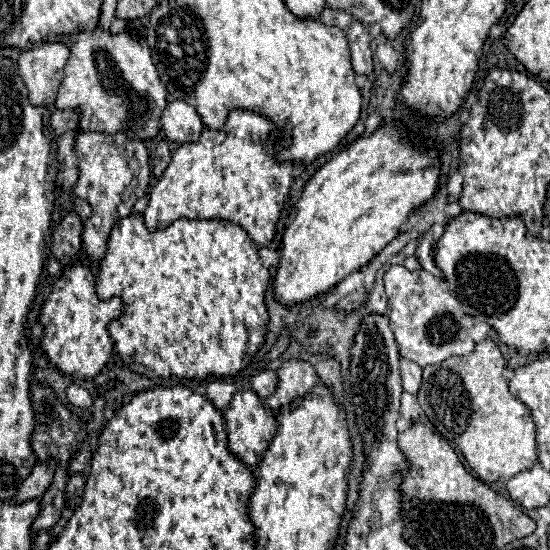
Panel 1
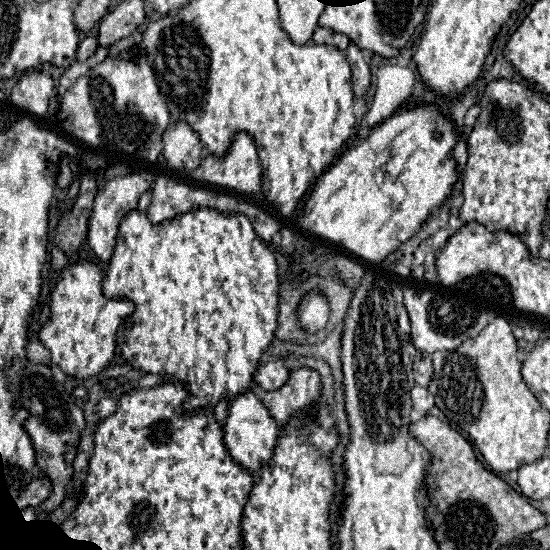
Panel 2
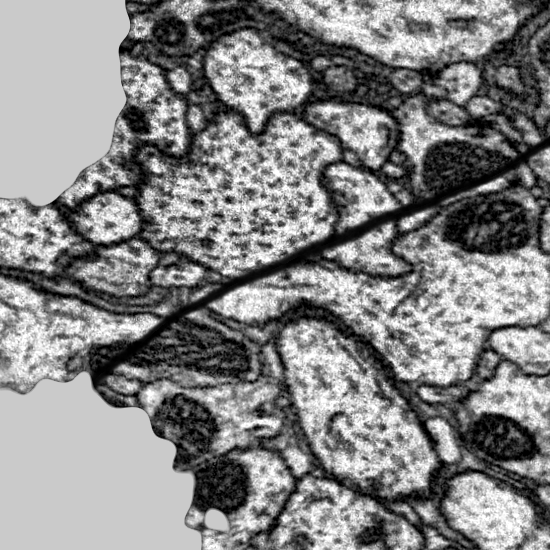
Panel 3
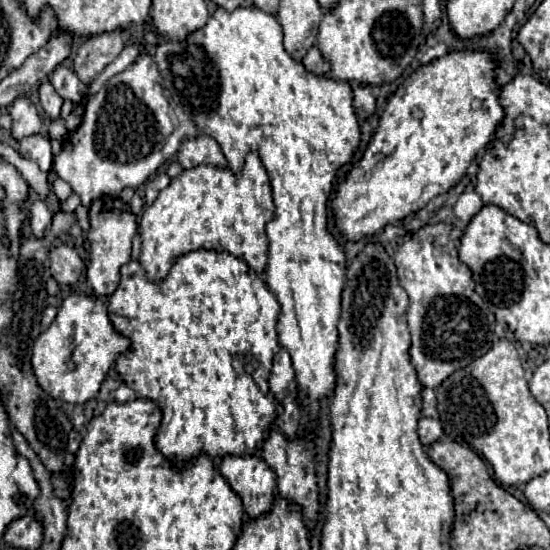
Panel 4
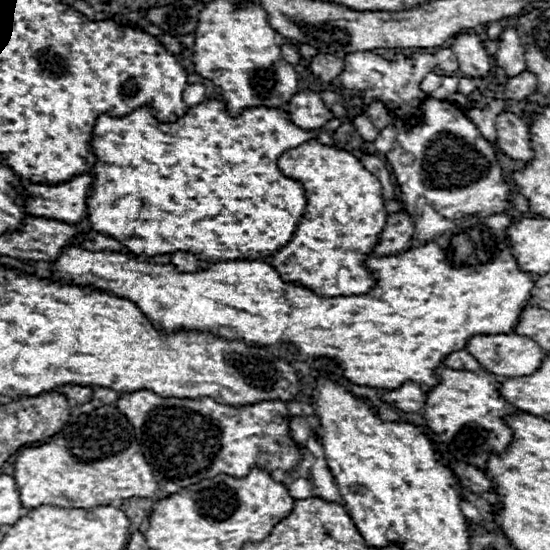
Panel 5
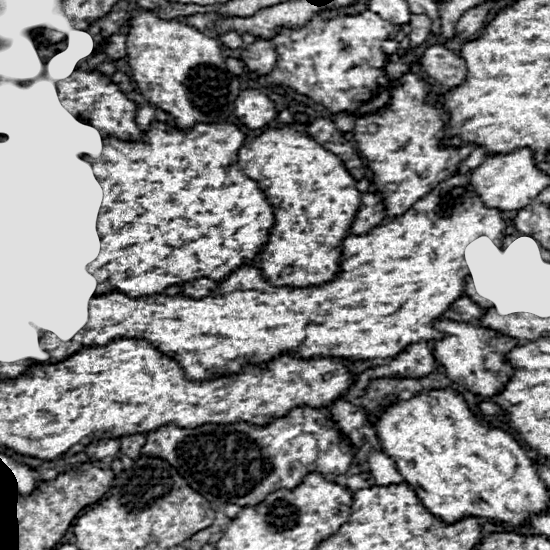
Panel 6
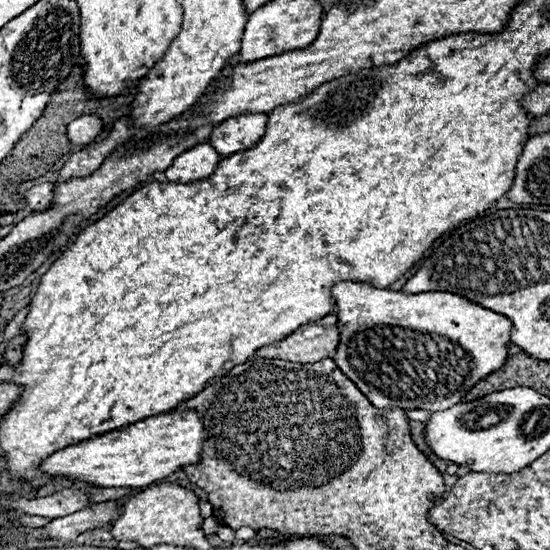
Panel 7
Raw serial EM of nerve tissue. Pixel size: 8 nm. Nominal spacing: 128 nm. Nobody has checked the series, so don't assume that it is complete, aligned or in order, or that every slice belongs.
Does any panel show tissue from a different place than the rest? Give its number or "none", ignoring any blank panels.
7

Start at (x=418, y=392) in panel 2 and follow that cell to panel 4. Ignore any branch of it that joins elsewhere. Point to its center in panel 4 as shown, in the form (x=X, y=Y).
(x=430, y=430)

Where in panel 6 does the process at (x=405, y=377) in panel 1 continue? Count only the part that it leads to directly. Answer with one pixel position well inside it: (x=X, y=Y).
(x=130, y=446)

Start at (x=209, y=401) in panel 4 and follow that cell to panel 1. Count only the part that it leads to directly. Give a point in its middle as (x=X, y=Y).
(x=194, y=295)

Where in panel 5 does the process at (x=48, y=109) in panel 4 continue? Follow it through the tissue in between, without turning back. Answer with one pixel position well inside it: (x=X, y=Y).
(x=525, y=84)

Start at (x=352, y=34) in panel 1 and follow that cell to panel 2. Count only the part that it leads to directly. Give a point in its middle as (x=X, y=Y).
(x=361, y=72)

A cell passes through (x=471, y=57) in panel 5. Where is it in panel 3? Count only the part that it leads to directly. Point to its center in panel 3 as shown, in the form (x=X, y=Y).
(x=507, y=78)

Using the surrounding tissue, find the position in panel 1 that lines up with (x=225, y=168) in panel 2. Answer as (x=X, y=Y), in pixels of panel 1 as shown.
(x=231, y=151)

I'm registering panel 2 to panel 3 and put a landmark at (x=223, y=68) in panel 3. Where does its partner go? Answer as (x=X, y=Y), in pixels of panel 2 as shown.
(x=81, y=365)

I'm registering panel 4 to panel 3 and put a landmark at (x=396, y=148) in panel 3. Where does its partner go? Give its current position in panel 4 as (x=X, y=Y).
(x=116, y=191)

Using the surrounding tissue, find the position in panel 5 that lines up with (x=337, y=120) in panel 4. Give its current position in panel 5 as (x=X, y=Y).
(x=411, y=371)

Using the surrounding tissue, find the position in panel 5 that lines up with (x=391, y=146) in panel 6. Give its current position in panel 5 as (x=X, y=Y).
(x=421, y=181)

